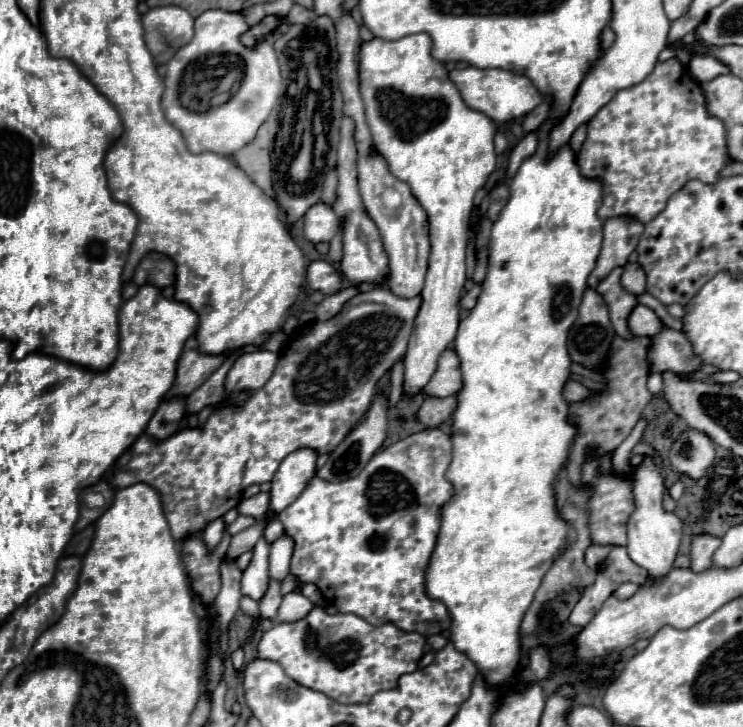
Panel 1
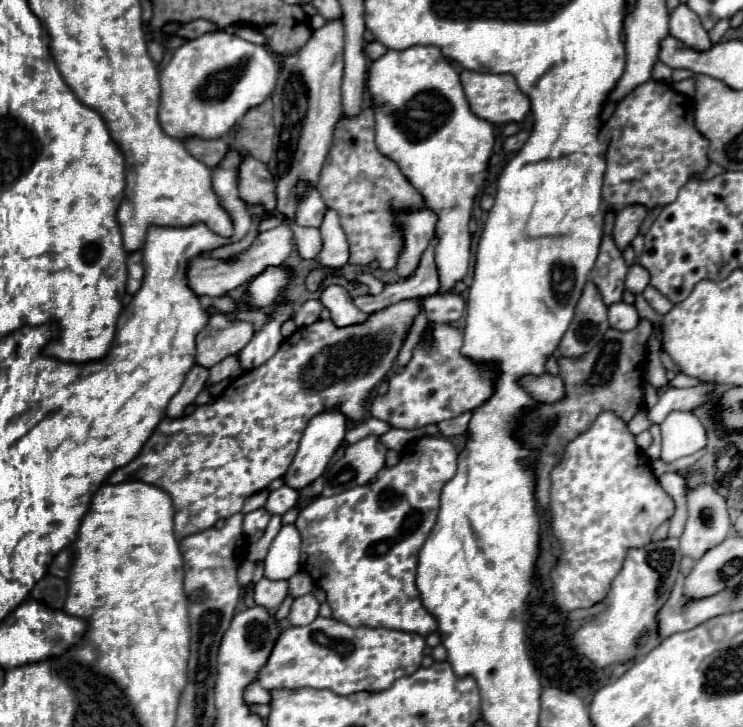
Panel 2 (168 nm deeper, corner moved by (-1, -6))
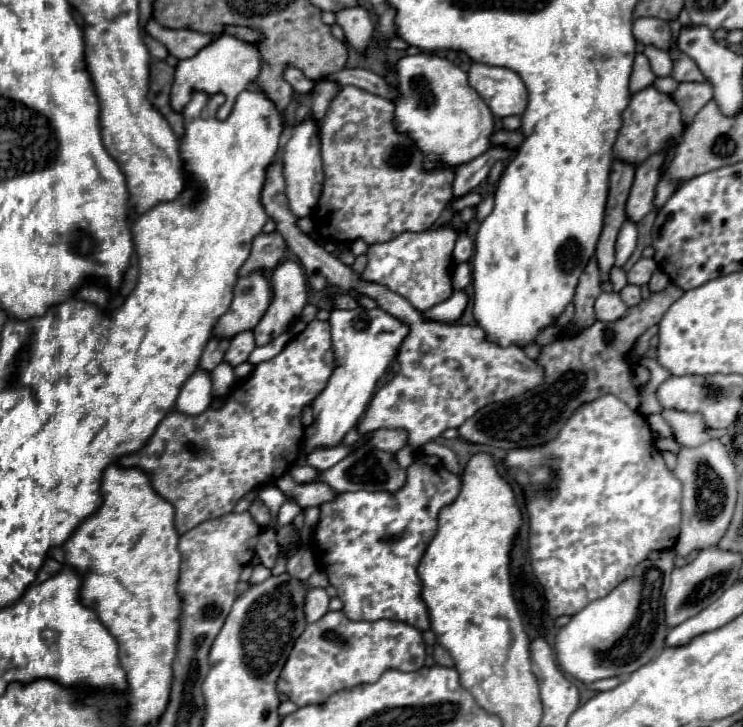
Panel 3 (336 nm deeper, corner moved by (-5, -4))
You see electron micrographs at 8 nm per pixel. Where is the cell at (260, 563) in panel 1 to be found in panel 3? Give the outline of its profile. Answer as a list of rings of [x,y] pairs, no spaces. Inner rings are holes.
[[[287,497],[287,501],[283,503],[283,507],[281,507],[281,511],[279,511],[277,527],[279,527],[279,525],[289,525],[289,523],[295,519],[295,515],[297,515],[299,511],[301,511],[301,507],[295,503],[295,499]]]

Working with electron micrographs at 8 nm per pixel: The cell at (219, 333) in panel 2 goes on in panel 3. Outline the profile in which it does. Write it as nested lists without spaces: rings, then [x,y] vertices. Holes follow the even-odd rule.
[[[253,271],[251,275],[239,277],[235,285],[235,297],[229,311],[215,325],[215,333],[227,333],[233,337],[243,329],[255,329],[263,313],[271,303],[271,285],[265,279],[263,271]]]

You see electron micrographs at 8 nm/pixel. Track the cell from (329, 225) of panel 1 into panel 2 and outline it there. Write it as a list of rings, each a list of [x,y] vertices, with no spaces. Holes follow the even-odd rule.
[[[299,183],[299,195],[303,195],[303,199],[299,201],[295,223],[303,225],[303,227],[319,229],[323,223],[325,211],[327,211],[321,195],[317,193],[317,189],[309,189],[303,183]]]

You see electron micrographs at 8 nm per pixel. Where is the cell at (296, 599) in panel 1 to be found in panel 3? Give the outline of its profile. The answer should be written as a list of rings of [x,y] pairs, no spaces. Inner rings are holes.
[[[309,589],[307,593],[307,601],[305,601],[305,613],[307,613],[307,621],[319,621],[329,609],[329,595],[325,593],[325,589]]]

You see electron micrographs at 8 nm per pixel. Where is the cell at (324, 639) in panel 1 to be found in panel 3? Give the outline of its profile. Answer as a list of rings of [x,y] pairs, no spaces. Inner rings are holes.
[[[329,611],[319,621],[309,623],[295,641],[293,651],[279,677],[279,693],[285,693],[299,707],[321,705],[333,693],[365,683],[375,683],[383,669],[421,669],[425,643],[421,631],[401,621],[351,621],[343,611]]]

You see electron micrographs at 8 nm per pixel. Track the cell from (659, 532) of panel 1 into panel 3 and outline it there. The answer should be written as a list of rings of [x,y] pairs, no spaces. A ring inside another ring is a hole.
[[[673,549],[653,553],[635,567],[631,579],[623,581],[607,597],[591,601],[571,617],[555,637],[557,661],[569,675],[583,683],[605,677],[627,677],[661,653],[665,635],[669,633],[663,621],[663,597],[671,583],[673,559]]]

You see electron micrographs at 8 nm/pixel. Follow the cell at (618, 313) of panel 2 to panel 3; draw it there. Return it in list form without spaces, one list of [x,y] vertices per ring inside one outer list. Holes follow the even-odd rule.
[[[601,293],[597,299],[595,299],[595,317],[597,321],[615,321],[619,317],[623,317],[623,313],[627,313],[627,305],[623,305],[621,297],[617,293]]]

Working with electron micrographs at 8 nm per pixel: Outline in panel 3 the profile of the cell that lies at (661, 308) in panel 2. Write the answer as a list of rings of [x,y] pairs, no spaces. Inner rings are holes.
[[[657,269],[657,271],[653,273],[651,281],[649,281],[651,291],[663,291],[667,285],[669,285],[669,277],[667,277],[667,275],[665,275],[661,269]]]

